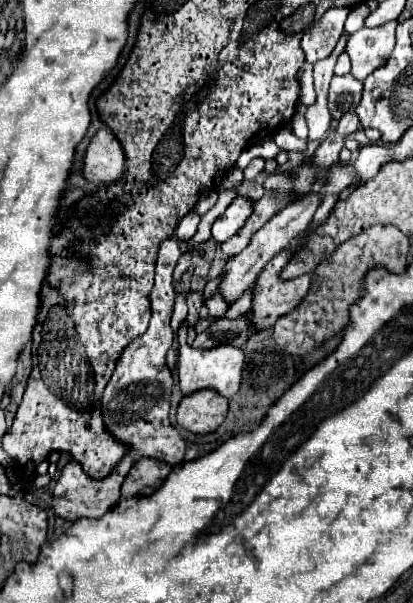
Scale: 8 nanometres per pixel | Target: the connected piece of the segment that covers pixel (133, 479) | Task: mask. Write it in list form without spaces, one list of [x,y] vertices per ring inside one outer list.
[[[150,457],[138,459],[134,463],[134,471],[128,473],[122,483],[122,497],[128,499],[140,495],[144,489],[158,489],[164,483],[164,479],[170,475],[170,471],[172,467],[162,461]]]

